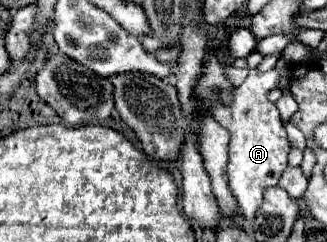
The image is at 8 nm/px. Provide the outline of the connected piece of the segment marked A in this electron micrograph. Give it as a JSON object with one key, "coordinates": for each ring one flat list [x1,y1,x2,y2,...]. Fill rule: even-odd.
{"coordinates":[[279,58,277,66,269,72,249,70,247,80,233,90,233,104,223,106,217,104,211,114,213,118,229,130,231,142,229,142,229,188,239,204,239,210,247,224,253,224,255,214,263,202,263,190,267,186,275,186,279,182,279,176,287,168,287,154,291,150,287,134,285,134,285,122,281,120,281,114,273,102,269,102,267,94,273,88,273,82,279,82,283,72,289,72,291,62,285,58]]}

